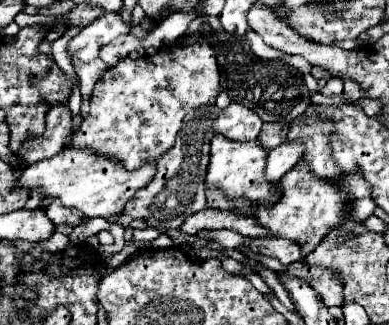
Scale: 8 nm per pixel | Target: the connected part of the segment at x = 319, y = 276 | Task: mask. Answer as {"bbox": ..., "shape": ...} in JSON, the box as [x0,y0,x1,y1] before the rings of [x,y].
{"bbox":[285,262,343,306],"shape":[[[293,262],[287,266],[285,274],[305,280],[323,298],[325,306],[343,306],[341,282],[333,276],[333,272],[325,272],[323,268],[309,268],[305,262]]]}

